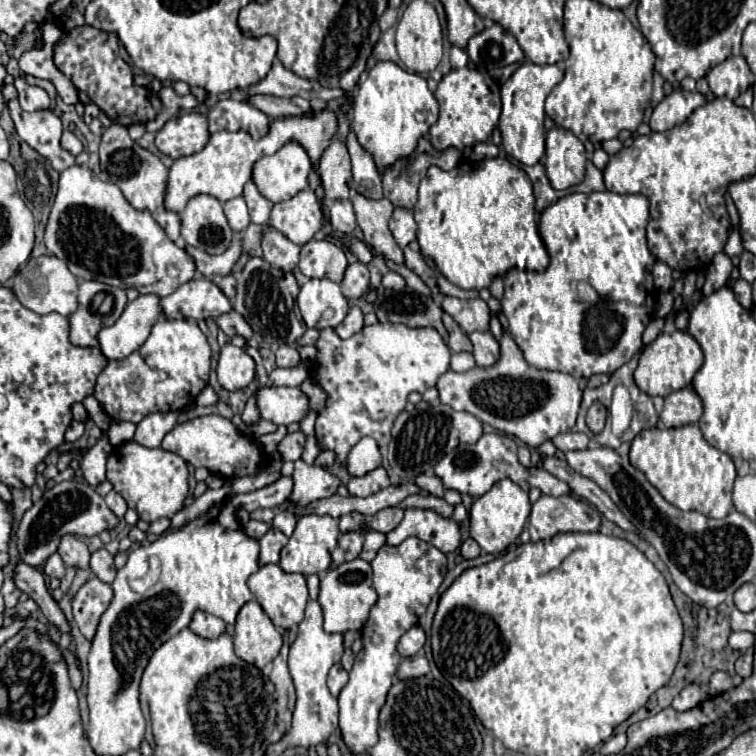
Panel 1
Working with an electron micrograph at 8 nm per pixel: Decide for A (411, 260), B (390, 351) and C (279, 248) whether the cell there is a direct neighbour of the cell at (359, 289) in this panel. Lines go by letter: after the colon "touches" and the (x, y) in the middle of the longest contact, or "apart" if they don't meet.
A: apart
B: apart
C: apart

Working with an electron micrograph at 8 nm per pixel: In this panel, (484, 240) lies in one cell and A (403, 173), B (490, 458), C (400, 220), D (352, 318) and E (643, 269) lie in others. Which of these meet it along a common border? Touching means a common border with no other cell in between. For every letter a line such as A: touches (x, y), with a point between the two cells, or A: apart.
A: touches (426, 174)
B: apart
C: touches (416, 225)
D: apart
E: touches (544, 247)

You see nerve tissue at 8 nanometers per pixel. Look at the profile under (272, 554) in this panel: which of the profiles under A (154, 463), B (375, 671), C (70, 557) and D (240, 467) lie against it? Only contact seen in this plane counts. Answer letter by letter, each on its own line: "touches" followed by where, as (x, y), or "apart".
A: apart
B: apart
C: apart
D: apart

